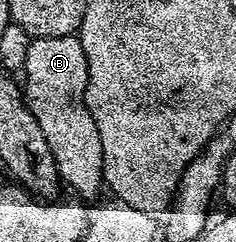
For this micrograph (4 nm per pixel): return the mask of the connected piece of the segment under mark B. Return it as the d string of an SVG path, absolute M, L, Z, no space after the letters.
M77 35L31 39L25 76L26 104L32 110L32 118L40 122L40 130L44 130L52 158L56 158L59 181L70 184L78 195L75 197L91 202L98 196L98 187L101 189L104 184L104 146L100 146L100 130L96 130L86 105L88 62L81 39Z

